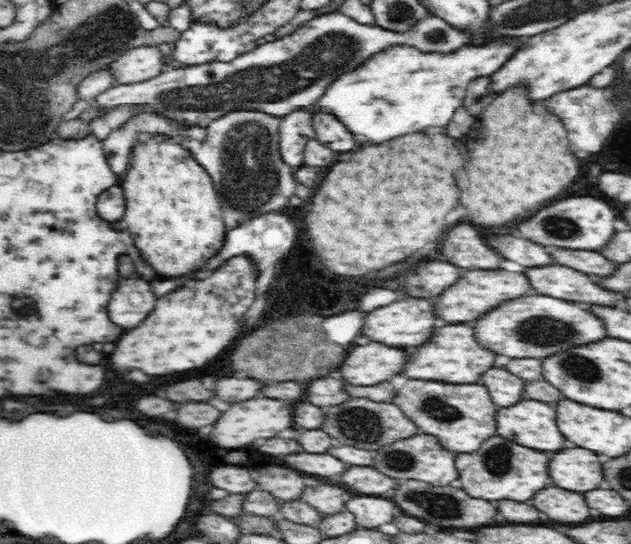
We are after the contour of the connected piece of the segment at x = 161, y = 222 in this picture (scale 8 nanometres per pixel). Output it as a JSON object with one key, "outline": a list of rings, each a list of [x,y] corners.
{"outline":[[[162,134],[156,135],[145,135],[141,136],[140,139],[137,140],[136,145],[133,146],[133,166],[131,166],[131,170],[127,172],[127,176],[121,180],[121,188],[123,188],[123,192],[125,192],[125,200],[127,200],[127,210],[125,210],[125,222],[127,222],[127,230],[131,232],[131,238],[133,238],[133,242],[135,242],[135,246],[139,248],[139,252],[141,252],[141,256],[145,258],[145,262],[157,272],[157,274],[161,274],[165,280],[181,280],[183,278],[183,282],[189,282],[189,278],[197,278],[197,276],[193,276],[195,272],[199,272],[199,268],[203,268],[207,262],[209,262],[209,258],[213,258],[221,248],[223,248],[223,244],[225,244],[225,222],[223,222],[223,208],[221,208],[221,203],[219,199],[219,194],[217,194],[216,188],[213,188],[214,184],[210,174],[205,170],[204,166],[201,166],[198,162],[193,162],[193,158],[189,158],[189,152],[183,149],[180,144],[174,144],[172,141],[169,141],[166,136]]]}

